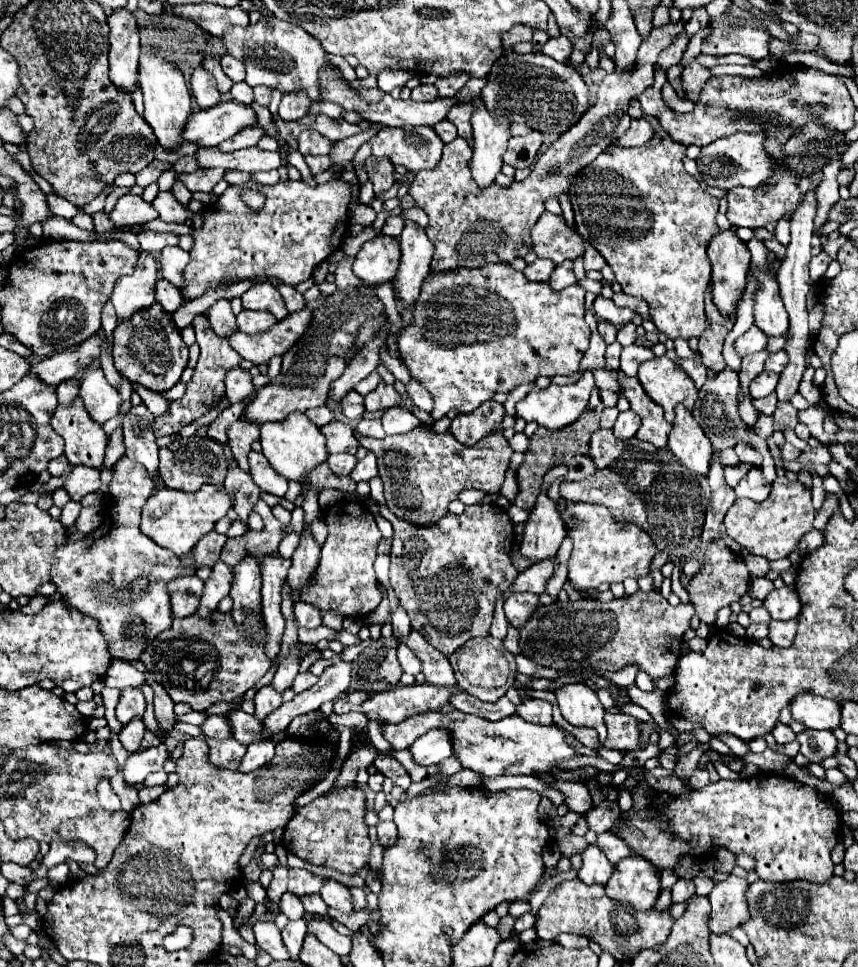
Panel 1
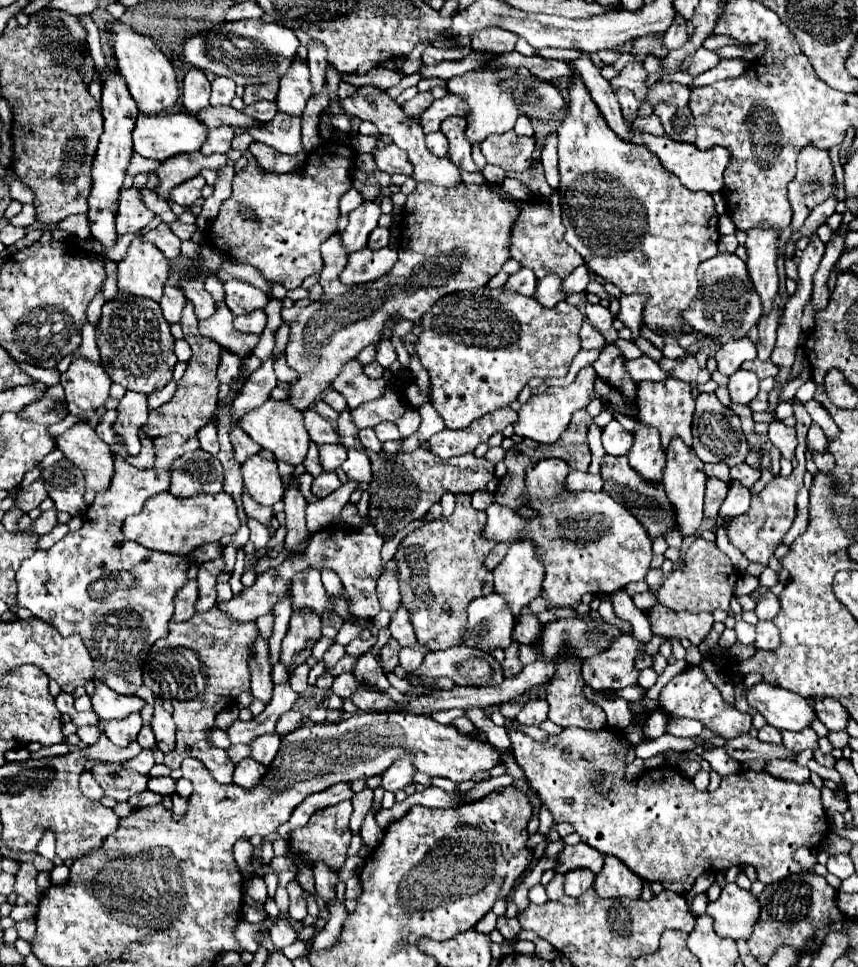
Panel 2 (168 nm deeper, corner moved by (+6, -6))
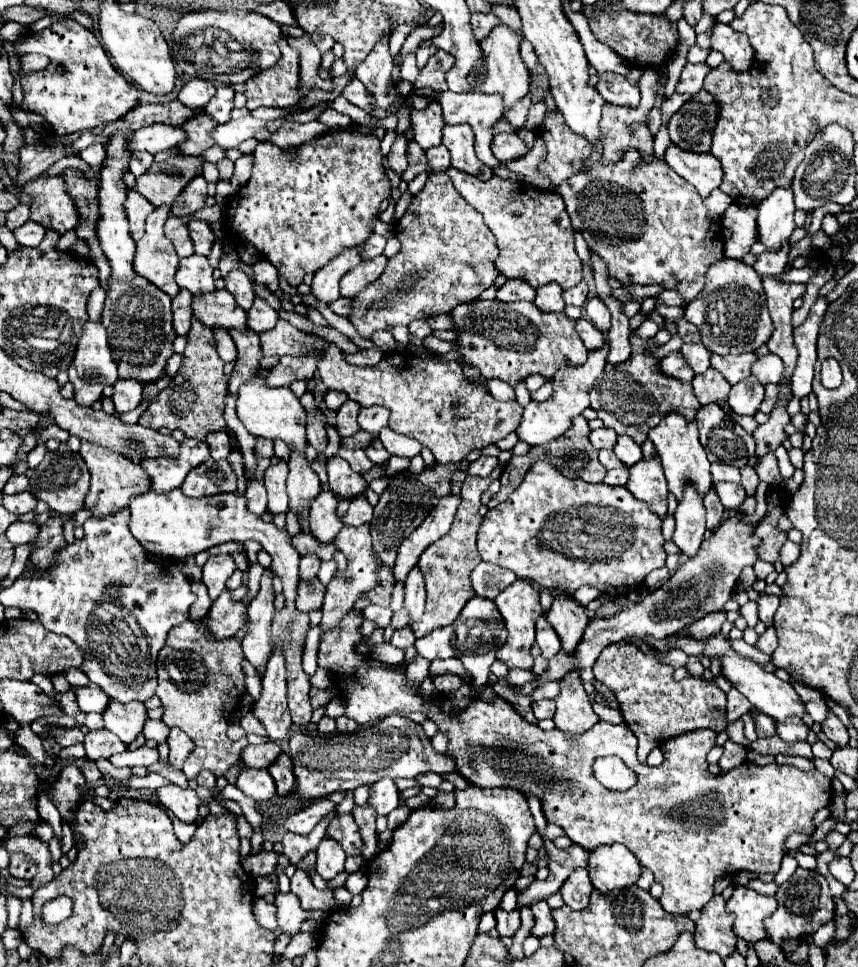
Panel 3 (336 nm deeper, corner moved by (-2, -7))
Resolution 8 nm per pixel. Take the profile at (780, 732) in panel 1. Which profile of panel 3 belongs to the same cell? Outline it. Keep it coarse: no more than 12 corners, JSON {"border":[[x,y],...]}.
{"border":[[750,711],[756,735],[776,735],[774,719],[762,711]]}

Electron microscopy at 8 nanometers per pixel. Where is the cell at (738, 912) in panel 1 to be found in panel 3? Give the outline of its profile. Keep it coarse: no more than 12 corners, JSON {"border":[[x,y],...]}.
{"border":[[736,887],[726,907],[734,933],[754,943],[766,939],[762,921],[776,911],[774,897]]}

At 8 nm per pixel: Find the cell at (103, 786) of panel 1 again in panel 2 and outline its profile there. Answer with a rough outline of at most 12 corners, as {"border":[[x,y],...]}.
{"border":[[90,770],[80,776],[80,790],[86,798],[102,800],[104,790]]}

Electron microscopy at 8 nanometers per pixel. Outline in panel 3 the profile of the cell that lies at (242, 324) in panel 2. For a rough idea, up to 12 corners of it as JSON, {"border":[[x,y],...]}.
{"border":[[262,297],[248,311],[254,333],[272,329],[278,313]]}

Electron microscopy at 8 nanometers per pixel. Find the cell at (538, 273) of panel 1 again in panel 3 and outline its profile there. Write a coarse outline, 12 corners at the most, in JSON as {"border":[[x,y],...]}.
{"border":[[506,281],[496,301],[532,301],[536,291],[524,281]]}

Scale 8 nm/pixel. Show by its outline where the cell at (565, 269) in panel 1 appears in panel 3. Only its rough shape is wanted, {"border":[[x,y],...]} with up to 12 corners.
{"border":[[548,283],[536,289],[540,311],[564,311],[562,287]]}

